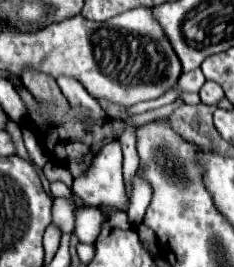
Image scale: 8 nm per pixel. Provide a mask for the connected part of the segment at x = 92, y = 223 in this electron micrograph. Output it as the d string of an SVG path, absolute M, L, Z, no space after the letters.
M74 207L74 217L76 217L76 227L74 235L80 239L80 243L94 243L98 233L100 233L100 223L102 223L102 213L96 207L82 209Z

